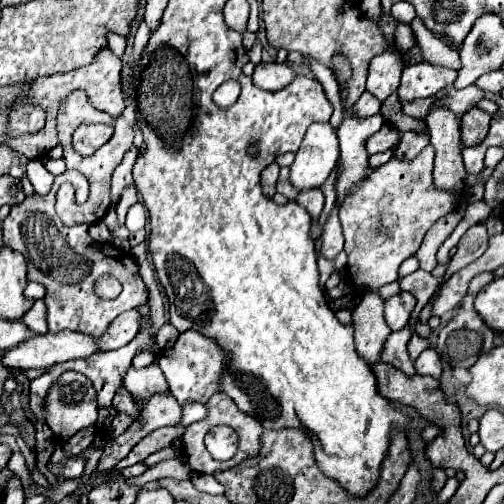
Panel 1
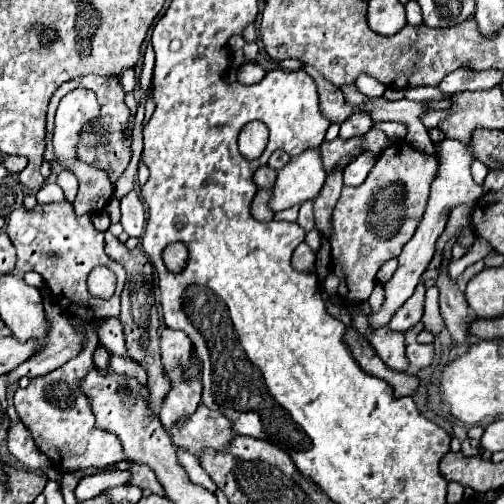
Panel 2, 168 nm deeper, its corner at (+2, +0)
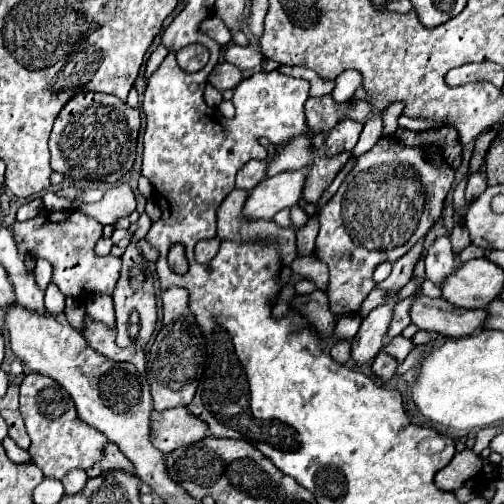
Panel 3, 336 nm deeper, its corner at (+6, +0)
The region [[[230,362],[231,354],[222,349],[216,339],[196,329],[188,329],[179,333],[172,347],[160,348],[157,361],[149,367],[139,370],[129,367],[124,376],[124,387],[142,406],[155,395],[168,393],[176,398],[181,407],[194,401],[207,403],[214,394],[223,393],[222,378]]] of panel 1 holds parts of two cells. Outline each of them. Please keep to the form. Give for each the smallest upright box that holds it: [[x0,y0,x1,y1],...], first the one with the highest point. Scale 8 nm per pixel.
[[157,329,231,407],[124,361,170,406]]

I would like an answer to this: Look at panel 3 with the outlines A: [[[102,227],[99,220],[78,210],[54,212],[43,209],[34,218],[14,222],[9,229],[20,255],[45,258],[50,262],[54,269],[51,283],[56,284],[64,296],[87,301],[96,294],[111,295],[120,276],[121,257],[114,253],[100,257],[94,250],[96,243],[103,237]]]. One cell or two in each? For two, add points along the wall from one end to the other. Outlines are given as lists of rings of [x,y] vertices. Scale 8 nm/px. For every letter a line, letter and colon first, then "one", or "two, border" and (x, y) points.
A: one

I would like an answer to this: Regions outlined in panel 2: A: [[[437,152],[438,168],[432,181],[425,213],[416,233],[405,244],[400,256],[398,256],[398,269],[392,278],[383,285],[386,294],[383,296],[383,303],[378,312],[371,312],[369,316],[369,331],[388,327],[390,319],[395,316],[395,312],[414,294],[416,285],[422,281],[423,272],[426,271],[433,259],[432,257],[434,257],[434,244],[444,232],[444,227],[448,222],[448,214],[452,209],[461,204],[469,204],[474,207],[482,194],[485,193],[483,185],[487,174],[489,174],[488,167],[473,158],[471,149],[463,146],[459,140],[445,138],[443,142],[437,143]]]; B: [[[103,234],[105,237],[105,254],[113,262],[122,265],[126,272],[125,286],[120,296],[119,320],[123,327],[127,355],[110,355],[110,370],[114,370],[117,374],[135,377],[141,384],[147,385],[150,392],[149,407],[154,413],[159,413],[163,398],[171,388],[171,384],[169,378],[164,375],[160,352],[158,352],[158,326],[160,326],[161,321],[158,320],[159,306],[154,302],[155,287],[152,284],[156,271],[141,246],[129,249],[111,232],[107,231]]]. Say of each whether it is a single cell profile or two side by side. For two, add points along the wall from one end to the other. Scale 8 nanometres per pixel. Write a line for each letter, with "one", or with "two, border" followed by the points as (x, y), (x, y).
A: two, border (474, 158), (470, 165), (470, 173), (473, 180), (482, 187)
B: two, border (126, 355), (131, 357), (145, 371), (147, 384)

